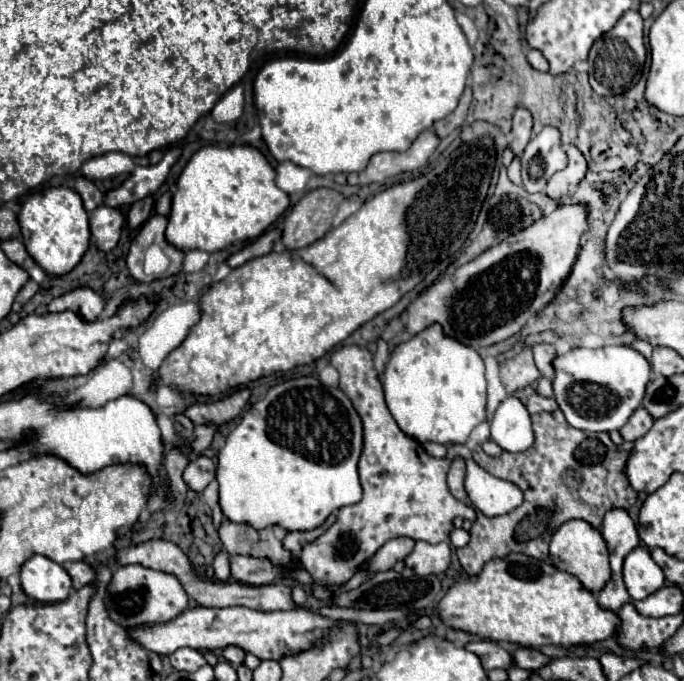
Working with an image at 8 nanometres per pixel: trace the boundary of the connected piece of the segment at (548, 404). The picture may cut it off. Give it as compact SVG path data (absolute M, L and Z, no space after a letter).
M537 392L531 394L529 400L527 400L527 410L531 414L535 414L535 412L553 412L555 408L557 408L555 398L545 398L545 396L539 396Z

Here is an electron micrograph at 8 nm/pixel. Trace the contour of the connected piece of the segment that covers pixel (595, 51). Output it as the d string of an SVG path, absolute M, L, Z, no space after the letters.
M625 12L619 22L603 34L589 52L589 84L599 96L623 94L633 88L641 76L641 70L647 60L647 48L643 40L643 18L639 12Z

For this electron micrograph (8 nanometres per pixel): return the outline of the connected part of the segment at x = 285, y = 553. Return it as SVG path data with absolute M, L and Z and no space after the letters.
M223 520L219 526L219 538L229 554L243 556L267 556L273 564L283 566L291 562L291 552L283 548L283 544L273 536L271 528L255 530L249 524L235 524L231 520Z

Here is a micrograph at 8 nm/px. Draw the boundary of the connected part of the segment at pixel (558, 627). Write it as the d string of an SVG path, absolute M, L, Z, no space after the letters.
M507 554L505 558L493 558L489 560L483 570L475 576L469 576L467 580L457 580L445 596L437 604L439 618L445 626L487 638L487 640L505 640L521 646L541 648L545 644L553 646L575 646L575 644L593 644L609 638L617 626L619 618L615 612L601 610L595 596L581 588L581 582L567 574L557 570L549 562L541 562L535 558L529 558L525 554Z

